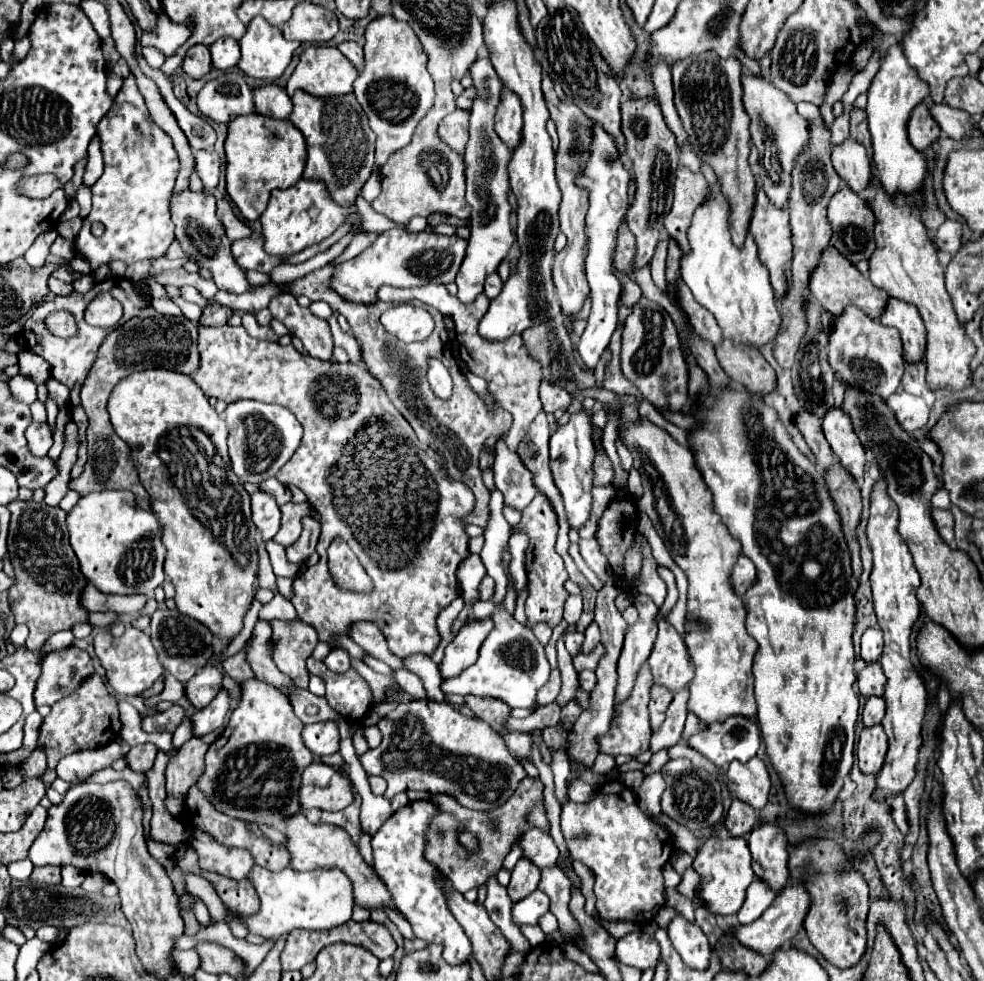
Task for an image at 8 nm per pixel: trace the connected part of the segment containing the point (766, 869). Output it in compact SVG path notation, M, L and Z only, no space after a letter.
M774 823L758 825L748 839L752 853L752 871L772 891L782 891L788 885L788 841L782 829Z

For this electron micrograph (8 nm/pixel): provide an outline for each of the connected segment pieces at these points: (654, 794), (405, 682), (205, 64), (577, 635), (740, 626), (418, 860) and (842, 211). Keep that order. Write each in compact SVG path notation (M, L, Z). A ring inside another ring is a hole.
M661 771L645 777L637 791L638 805L641 810L651 817L658 816L661 813L660 799L664 789L666 783Z
M394 669L390 677L392 677L400 687L404 687L406 693L410 693L414 699L424 699L424 697L426 697L426 689L424 689L422 681L420 681L414 673L410 673L410 671L406 671L406 669Z
M194 45L188 51L188 55L186 55L184 63L182 63L182 71L192 79L200 79L210 71L210 63L212 61L210 61L208 47L206 45Z
M568 631L564 635L564 641L566 641L566 649L570 651L570 655L576 655L580 649L578 645L582 645L582 641L584 641L584 635L580 631Z
M646 417L620 425L618 435L634 457L634 469L642 475L644 495L638 501L638 509L650 517L656 533L664 537L664 545L672 559L688 577L684 643L690 663L694 665L694 679L688 683L688 711L704 725L726 721L736 715L752 719L756 715L752 657L758 651L758 645L746 633L744 603L734 595L728 581L734 559L740 557L740 545L730 537L720 517L712 511L712 493L706 489L688 447L676 443L664 429ZM658 499L666 499L668 507L676 513L672 527L662 523L656 509Z
M414 801L394 813L372 839L374 863L378 877L382 877L386 889L390 889L396 909L410 921L414 935L428 943L440 943L444 947L442 957L448 965L462 965L472 959L470 939L448 911L446 897L436 881L440 875L438 869L424 859L424 831L434 813L438 811L430 801Z
M844 185L828 203L828 221L832 225L832 245L852 263L858 263L862 259L870 259L870 255L876 249L874 243L874 213L866 205L864 199L860 199L848 185Z

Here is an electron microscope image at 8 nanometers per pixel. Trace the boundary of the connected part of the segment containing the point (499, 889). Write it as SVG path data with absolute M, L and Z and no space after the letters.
M492 877L488 881L488 897L484 901L484 909L488 911L490 919L500 927L502 935L506 939L510 939L510 943L514 945L514 951L528 951L530 943L528 939L518 931L516 925L512 925L512 899L506 893L506 887L502 887L496 877Z

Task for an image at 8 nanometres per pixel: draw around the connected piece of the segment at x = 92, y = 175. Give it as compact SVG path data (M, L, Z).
M96 135L88 147L88 165L84 173L84 183L92 187L92 183L102 175L102 167L104 167L104 161L102 161L102 151L100 151L100 141Z

